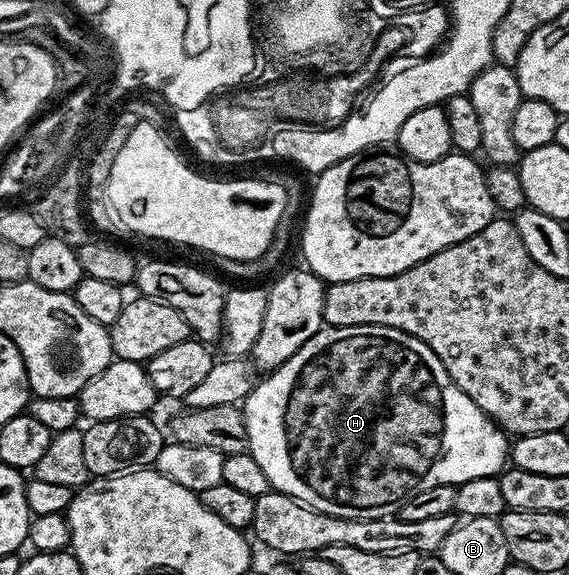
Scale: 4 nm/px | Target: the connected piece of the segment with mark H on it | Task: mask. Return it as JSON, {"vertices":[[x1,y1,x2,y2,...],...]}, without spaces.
{"vertices":[[326,326,312,336,292,355,283,366,271,370,257,383,244,400,244,413,248,440,248,452,264,468,271,487,277,493,291,494,306,506,316,508,328,516,340,516,352,520,372,520,397,515,399,508,412,496,424,492,424,488,436,488,436,484,461,486,468,480,492,478,503,473,508,462,508,435,498,423,492,421,469,396,448,376,444,364,416,336,387,326]]}

